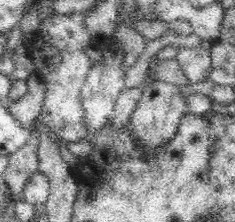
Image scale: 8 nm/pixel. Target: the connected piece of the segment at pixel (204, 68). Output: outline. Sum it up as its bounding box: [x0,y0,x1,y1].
[176,44,212,84]

